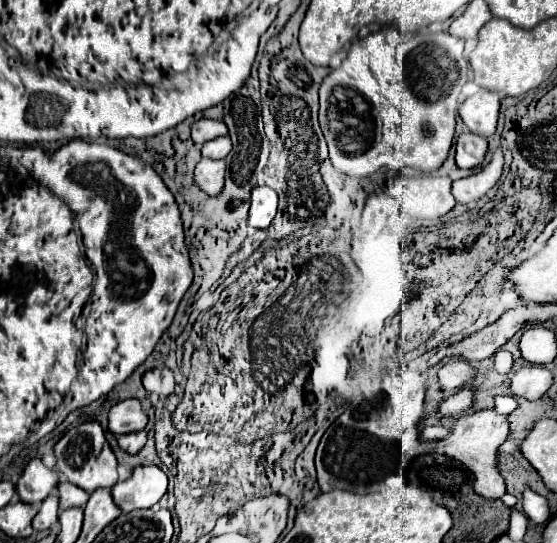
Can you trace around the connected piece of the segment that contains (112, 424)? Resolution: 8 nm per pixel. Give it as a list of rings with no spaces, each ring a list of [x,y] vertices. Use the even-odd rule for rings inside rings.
[[[126,399],[116,403],[110,409],[110,419],[108,419],[108,431],[116,437],[120,435],[128,435],[128,433],[136,433],[142,431],[148,423],[146,413],[140,407],[138,399]]]

